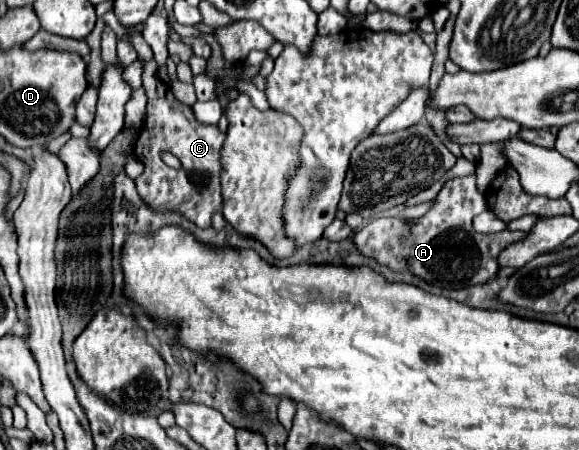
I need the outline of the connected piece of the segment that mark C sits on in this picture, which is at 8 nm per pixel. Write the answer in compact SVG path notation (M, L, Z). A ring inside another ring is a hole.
M155 59L143 61L143 87L147 93L147 117L139 129L135 155L145 165L145 171L135 179L141 199L153 211L181 211L185 219L201 229L211 227L211 217L221 209L221 145L225 133L217 125L203 125L195 119L193 107L175 99L169 85L157 77ZM169 151L181 161L179 169L163 163L161 153Z

